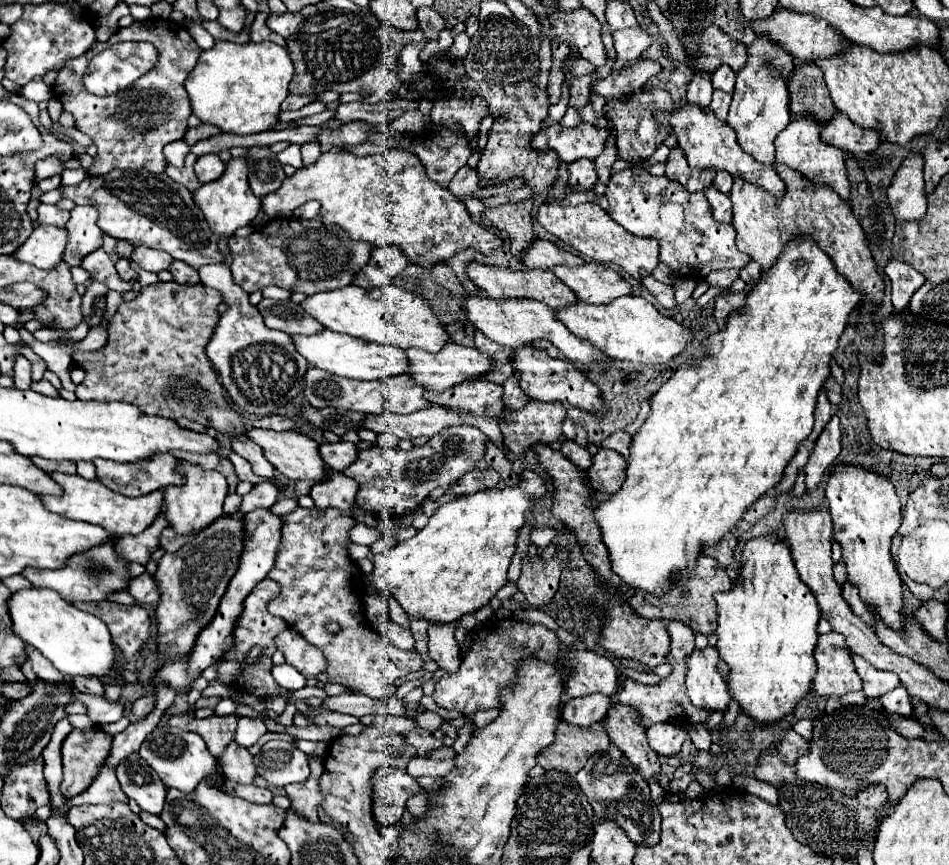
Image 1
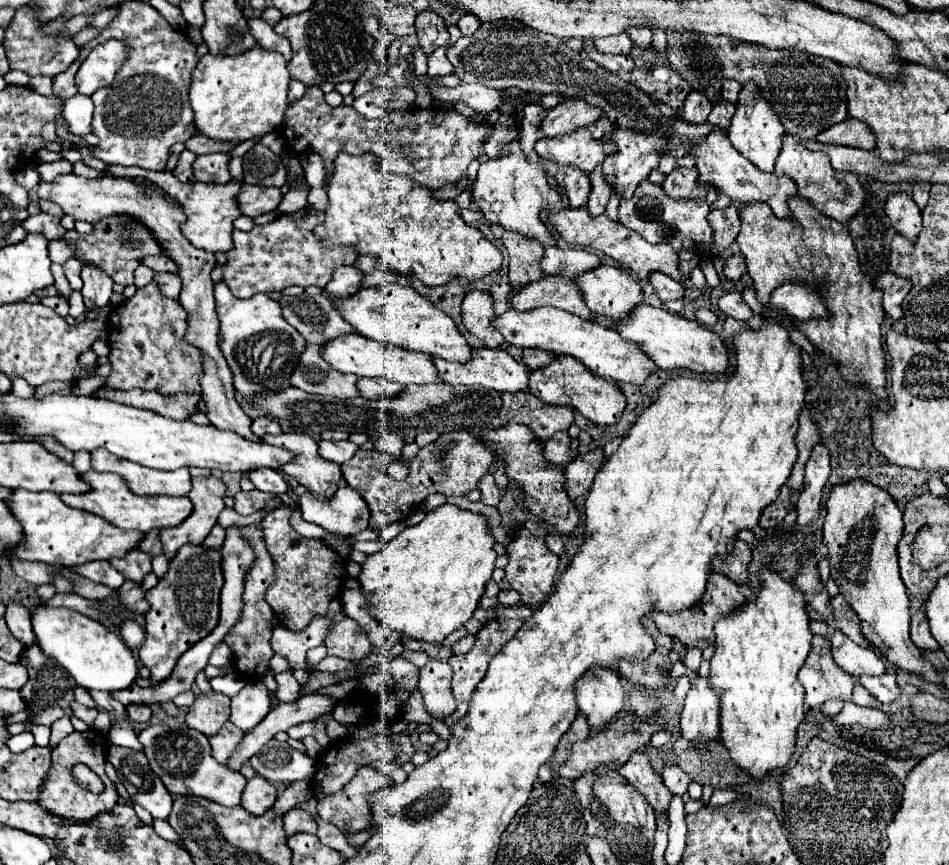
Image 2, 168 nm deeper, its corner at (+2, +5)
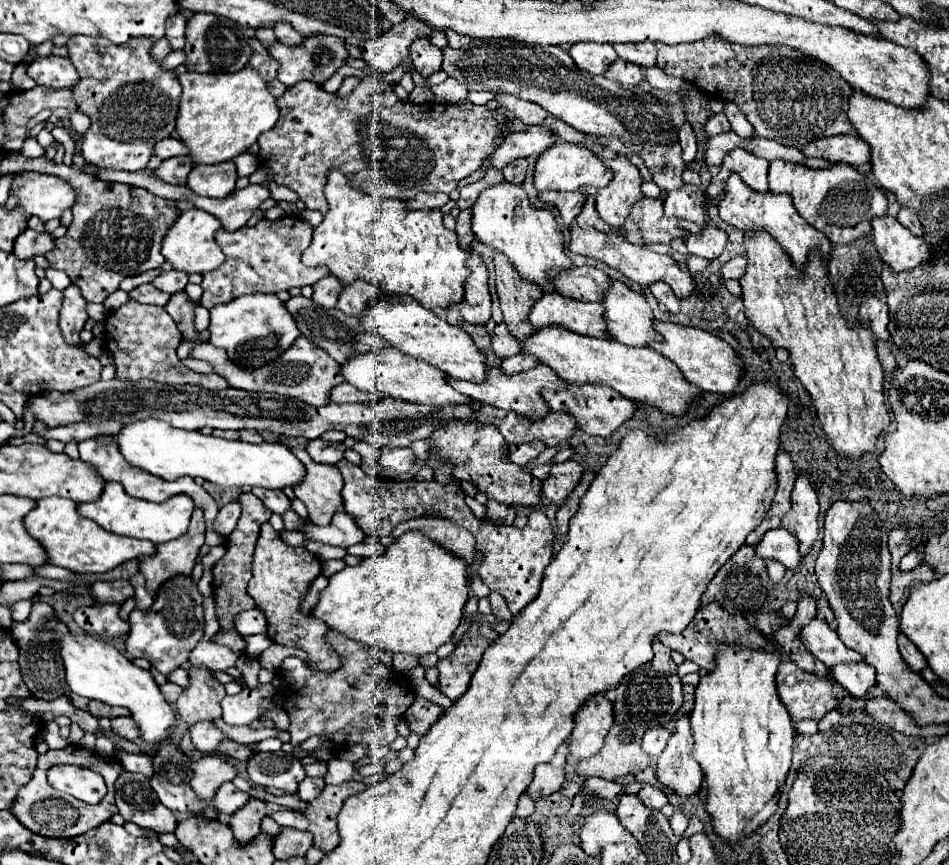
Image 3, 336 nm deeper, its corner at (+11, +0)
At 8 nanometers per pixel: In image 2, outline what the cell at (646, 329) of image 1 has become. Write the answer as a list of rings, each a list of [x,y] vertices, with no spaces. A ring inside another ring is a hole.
[[[639,303],[627,317],[613,319],[605,315],[591,315],[593,323],[605,325],[617,331],[623,339],[635,343],[641,353],[645,353],[659,369],[677,369],[687,367],[697,373],[723,373],[727,369],[727,349],[719,335],[705,329],[697,321],[689,321],[681,315],[669,313],[647,303]]]

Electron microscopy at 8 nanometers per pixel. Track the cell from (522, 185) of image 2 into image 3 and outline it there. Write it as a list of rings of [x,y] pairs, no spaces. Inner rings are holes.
[[[504,182],[484,190],[472,212],[472,230],[478,242],[502,252],[522,280],[538,284],[544,292],[556,292],[550,282],[550,272],[570,270],[574,264],[562,250],[562,234],[550,210],[532,208],[522,186]]]

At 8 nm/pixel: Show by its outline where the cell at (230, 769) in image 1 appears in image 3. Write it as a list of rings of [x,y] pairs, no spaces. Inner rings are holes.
[[[196,722],[190,726],[190,738],[198,750],[210,754],[226,736],[212,722]]]

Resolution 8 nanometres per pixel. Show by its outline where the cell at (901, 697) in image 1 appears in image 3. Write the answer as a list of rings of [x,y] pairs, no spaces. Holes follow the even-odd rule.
[[[864,662],[836,664],[830,668],[830,674],[834,682],[838,682],[842,688],[846,688],[856,698],[864,698],[868,690],[876,686],[876,672],[872,672],[872,666]]]

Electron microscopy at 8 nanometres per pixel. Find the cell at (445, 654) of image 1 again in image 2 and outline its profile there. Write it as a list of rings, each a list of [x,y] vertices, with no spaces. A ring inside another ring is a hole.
[[[431,659],[419,673],[419,689],[423,693],[425,709],[435,717],[443,719],[445,715],[453,713],[457,703],[451,695],[451,677],[453,669],[449,661]]]

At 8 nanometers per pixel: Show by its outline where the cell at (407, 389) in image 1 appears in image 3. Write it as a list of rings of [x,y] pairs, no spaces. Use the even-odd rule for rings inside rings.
[[[348,382],[338,384],[338,388],[332,388],[332,392],[330,392],[330,402],[366,402],[366,404],[374,404],[378,400],[380,400],[380,394],[362,392]]]

